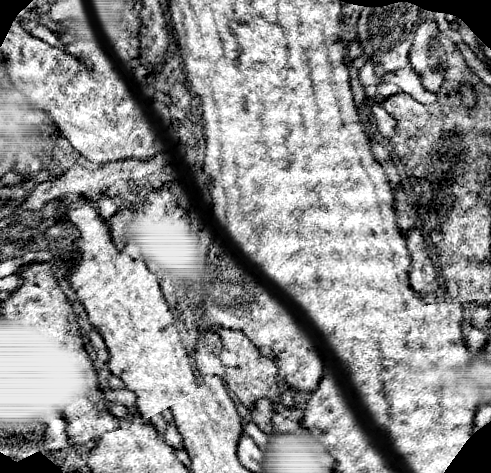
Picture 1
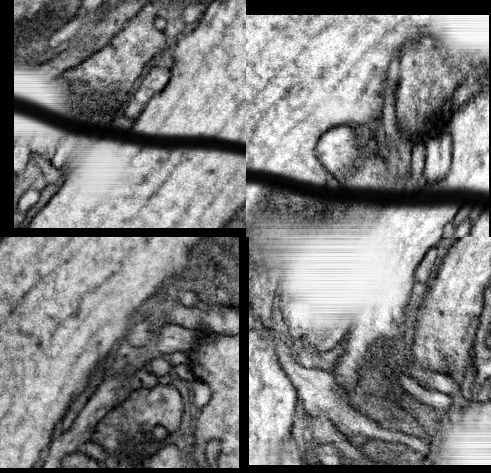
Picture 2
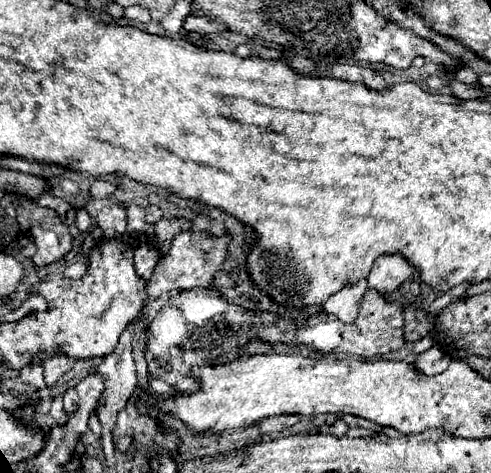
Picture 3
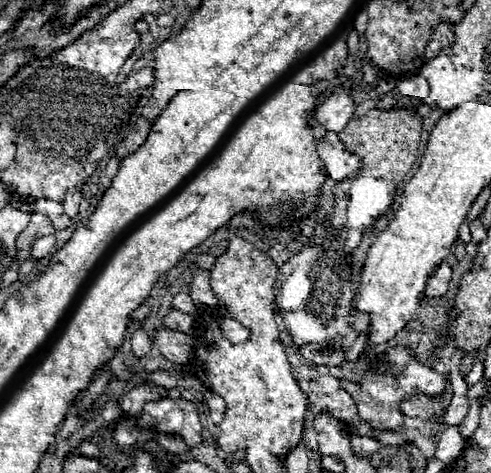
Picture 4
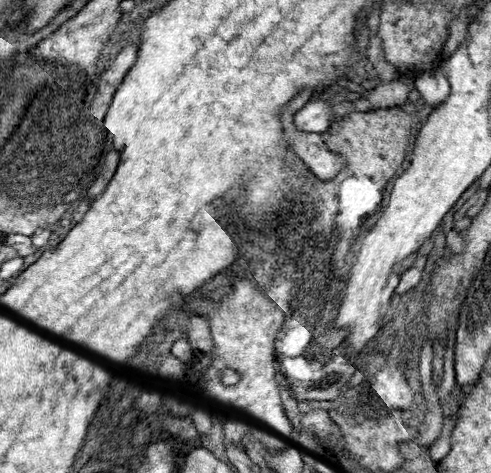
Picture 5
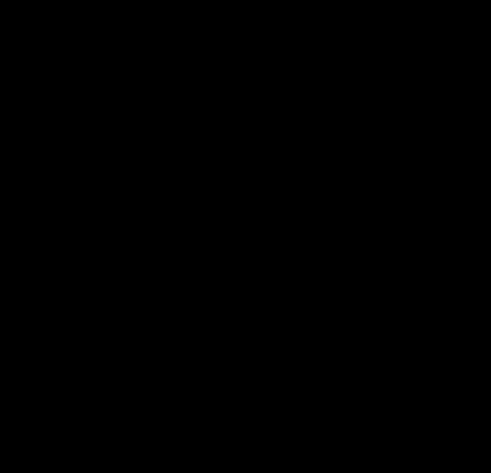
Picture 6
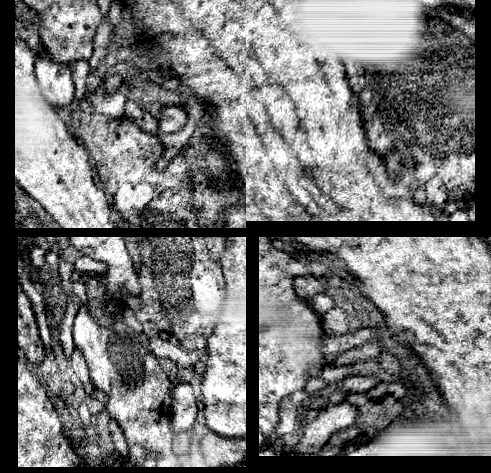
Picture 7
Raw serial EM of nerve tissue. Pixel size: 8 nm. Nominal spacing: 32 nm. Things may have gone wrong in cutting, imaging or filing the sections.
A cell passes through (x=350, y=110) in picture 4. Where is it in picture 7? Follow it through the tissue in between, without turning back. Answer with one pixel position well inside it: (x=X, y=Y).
(x=172, y=120)

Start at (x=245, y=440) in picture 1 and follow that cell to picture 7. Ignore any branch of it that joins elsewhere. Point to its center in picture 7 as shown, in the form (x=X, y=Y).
(x=56, y=83)

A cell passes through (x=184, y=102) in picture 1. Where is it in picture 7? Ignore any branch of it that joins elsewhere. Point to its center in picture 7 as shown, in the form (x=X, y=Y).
(x=370, y=350)

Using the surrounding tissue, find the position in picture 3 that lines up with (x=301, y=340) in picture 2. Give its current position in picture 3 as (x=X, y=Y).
(x=151, y=339)

